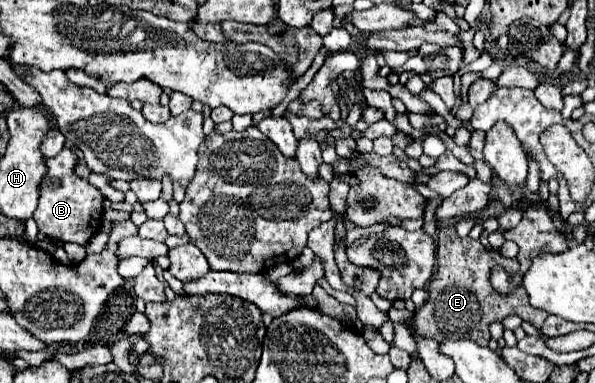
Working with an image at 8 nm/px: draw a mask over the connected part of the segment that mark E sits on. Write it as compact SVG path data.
M447 222L437 232L437 270L429 282L429 298L423 308L415 314L415 334L427 334L437 342L443 340L473 340L479 346L487 346L491 340L489 326L493 322L501 322L503 318L515 314L525 322L531 322L535 328L543 326L549 314L543 310L535 310L527 302L527 292L519 286L513 288L509 294L499 294L493 290L489 282L489 274L493 266L509 266L517 264L515 258L503 258L499 252L487 252L479 240L473 238L459 238L455 232L455 222Z

